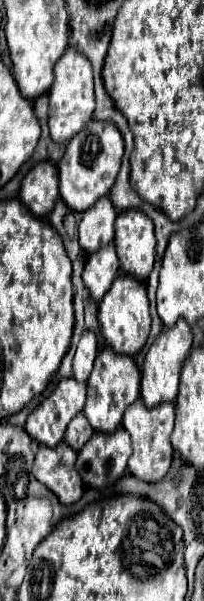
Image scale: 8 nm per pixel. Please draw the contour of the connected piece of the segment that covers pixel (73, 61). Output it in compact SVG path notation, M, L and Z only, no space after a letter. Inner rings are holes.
M67 49L55 65L55 79L49 89L49 129L55 143L67 143L71 135L77 135L81 127L93 117L95 95L93 95L93 71L89 59L75 51Z

